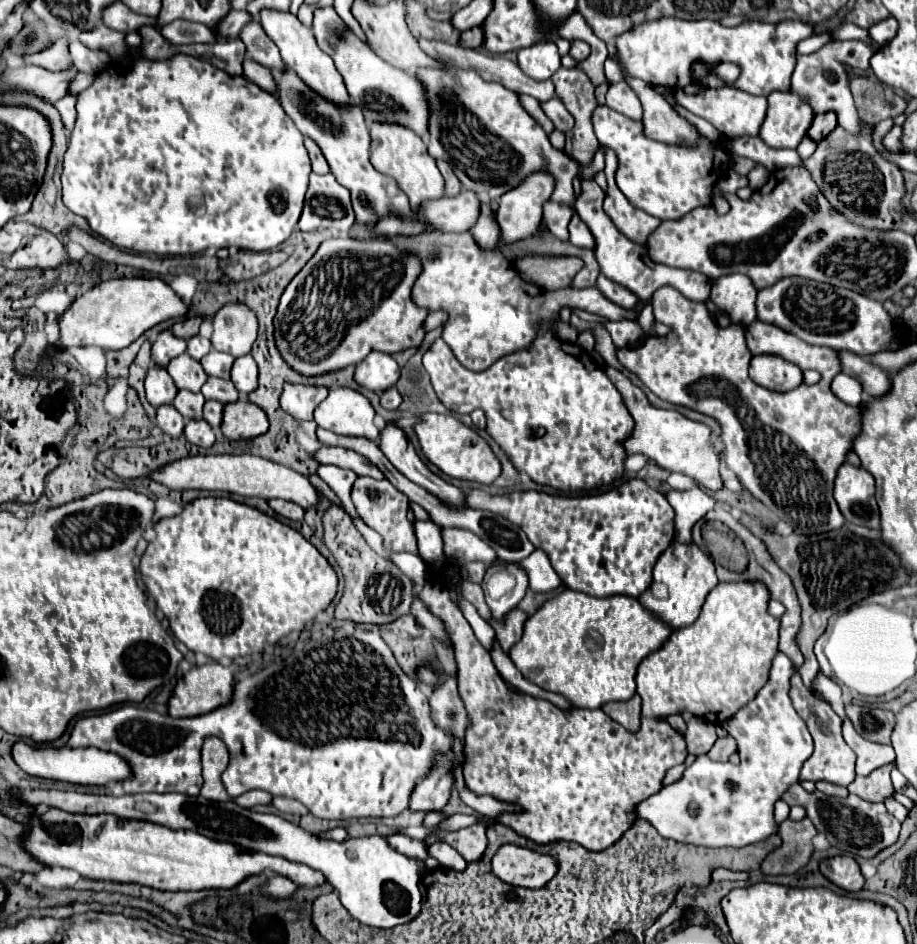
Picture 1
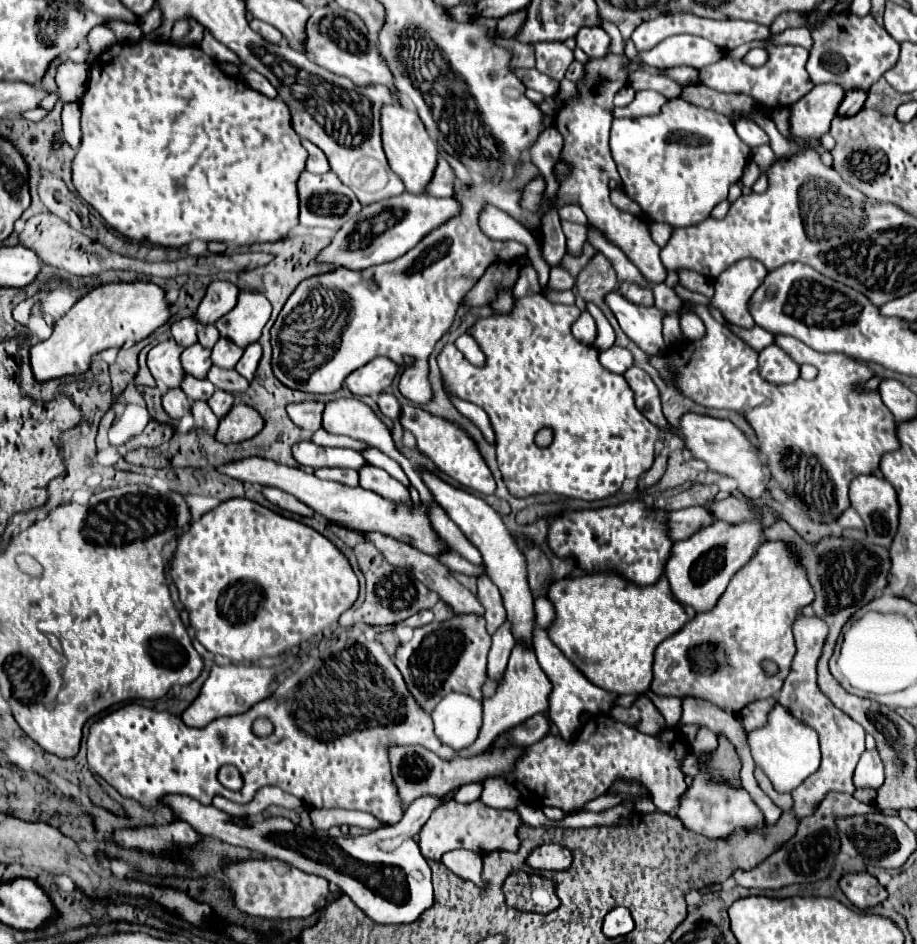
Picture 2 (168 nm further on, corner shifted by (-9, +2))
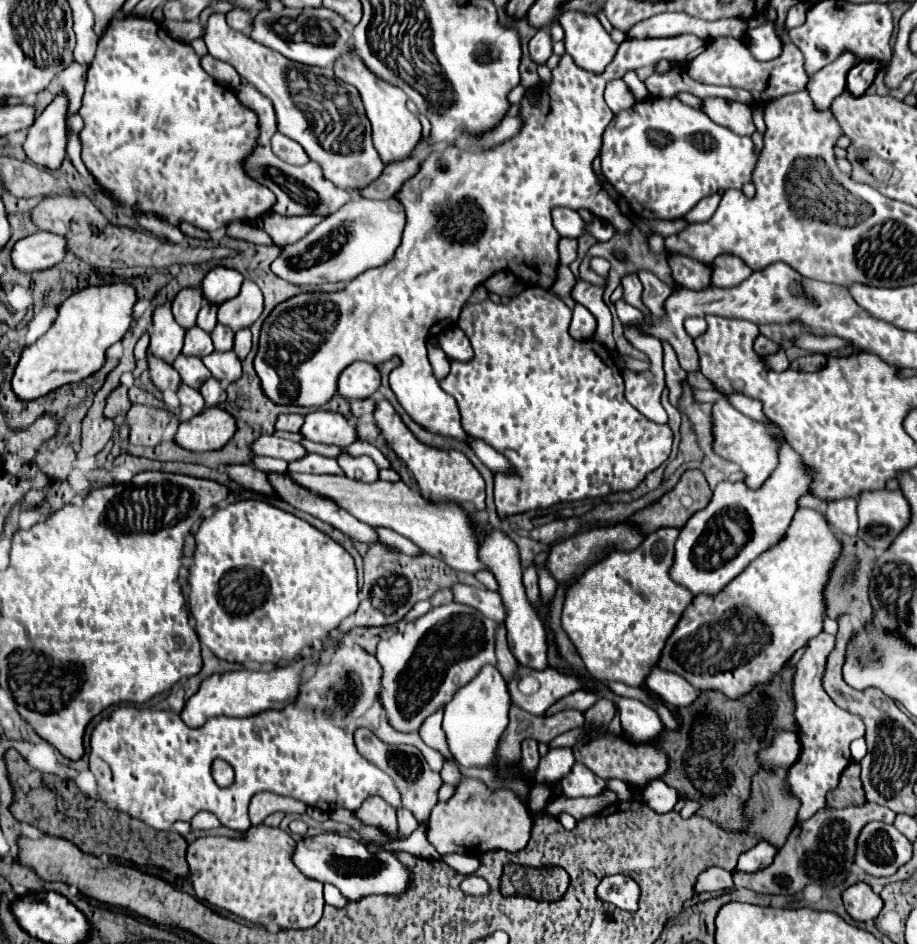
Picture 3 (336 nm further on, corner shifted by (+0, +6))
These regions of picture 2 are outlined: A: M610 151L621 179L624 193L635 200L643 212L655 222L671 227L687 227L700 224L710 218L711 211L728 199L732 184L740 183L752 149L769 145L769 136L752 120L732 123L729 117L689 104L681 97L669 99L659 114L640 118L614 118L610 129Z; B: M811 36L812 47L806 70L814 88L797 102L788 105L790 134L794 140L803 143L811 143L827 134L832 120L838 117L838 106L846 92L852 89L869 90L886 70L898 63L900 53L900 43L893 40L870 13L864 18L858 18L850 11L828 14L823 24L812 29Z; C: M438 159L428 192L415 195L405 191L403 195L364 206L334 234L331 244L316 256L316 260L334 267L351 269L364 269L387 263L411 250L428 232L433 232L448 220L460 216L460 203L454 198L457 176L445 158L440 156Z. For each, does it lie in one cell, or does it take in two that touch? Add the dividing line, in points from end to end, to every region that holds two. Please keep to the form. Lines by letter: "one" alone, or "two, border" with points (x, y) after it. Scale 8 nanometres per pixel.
A: two, border (734, 123), (733, 126), (738, 137), (752, 148)
B: two, border (814, 85), (832, 82), (837, 83), (846, 91)
C: two, border (426, 194), (437, 197), (453, 197)

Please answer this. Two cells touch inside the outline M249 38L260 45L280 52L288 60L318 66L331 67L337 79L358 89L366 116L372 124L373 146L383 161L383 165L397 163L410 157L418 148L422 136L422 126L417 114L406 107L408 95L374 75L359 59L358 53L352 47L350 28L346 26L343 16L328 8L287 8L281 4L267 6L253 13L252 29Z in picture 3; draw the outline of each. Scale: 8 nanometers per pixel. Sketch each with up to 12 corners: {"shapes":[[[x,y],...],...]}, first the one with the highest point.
{"shapes":[[[267,6],[249,38],[288,60],[331,67],[352,46],[328,8]],[[352,46],[331,68],[358,89],[383,165],[423,136],[408,95],[375,76]]]}

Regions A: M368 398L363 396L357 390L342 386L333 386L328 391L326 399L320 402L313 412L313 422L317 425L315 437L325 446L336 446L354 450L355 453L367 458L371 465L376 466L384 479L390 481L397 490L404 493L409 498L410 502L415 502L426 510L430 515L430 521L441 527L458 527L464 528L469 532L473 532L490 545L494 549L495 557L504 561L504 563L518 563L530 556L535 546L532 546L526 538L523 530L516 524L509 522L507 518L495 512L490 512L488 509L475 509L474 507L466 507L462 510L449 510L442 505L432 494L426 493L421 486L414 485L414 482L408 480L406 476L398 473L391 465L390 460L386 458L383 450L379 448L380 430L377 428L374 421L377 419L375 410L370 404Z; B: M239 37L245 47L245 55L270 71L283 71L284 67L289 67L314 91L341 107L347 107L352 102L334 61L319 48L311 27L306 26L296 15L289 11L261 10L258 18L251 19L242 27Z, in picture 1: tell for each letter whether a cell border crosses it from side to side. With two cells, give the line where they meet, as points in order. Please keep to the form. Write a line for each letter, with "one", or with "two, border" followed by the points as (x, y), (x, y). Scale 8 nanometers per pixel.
A: two, border (317, 427), (329, 429), (339, 435), (364, 437), (368, 440), (375, 440), (378, 443)
B: two, border (258, 18), (261, 28), (278, 49), (279, 56), (285, 66)

